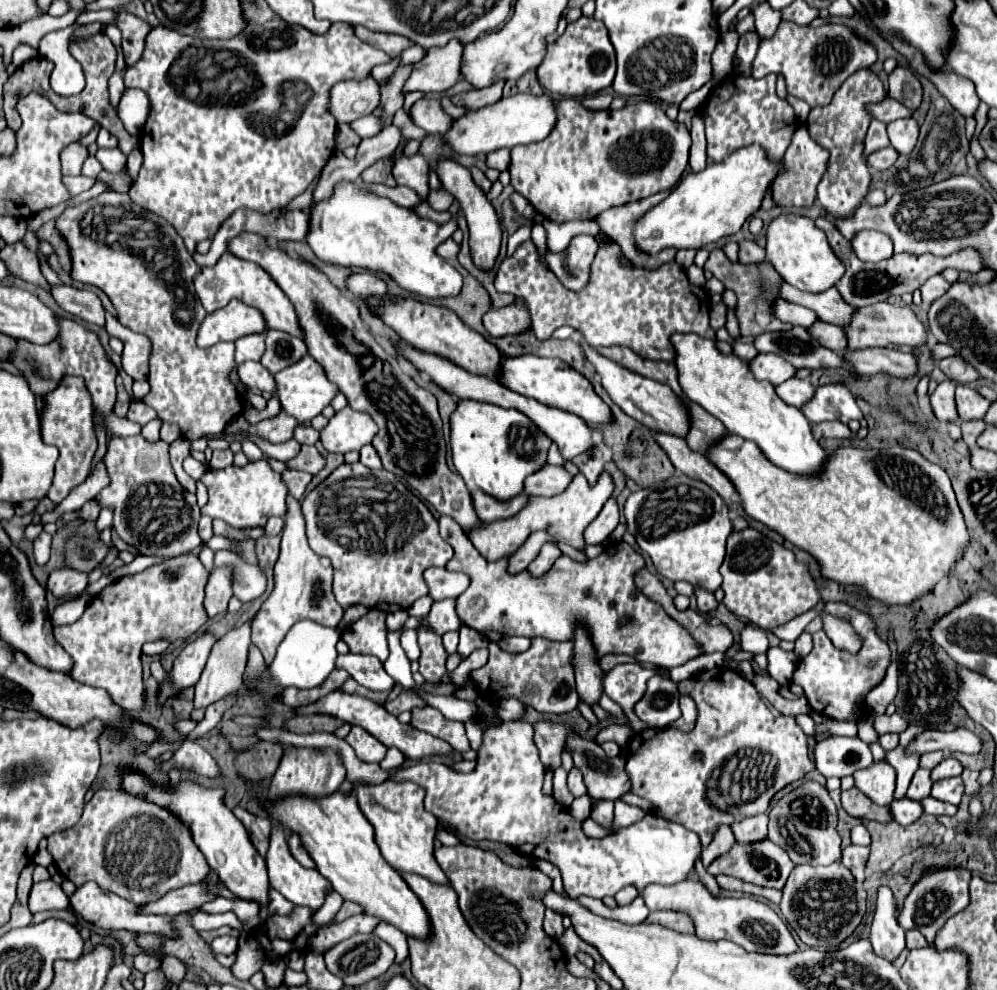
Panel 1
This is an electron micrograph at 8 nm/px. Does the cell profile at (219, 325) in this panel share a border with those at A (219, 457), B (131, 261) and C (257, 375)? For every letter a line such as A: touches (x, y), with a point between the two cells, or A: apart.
A: apart
B: touches (210, 345)
C: apart

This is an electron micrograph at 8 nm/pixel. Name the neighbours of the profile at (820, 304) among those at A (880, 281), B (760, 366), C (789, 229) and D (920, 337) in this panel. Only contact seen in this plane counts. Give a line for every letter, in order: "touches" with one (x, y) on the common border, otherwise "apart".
A: touches (843, 298)
B: apart
C: touches (803, 290)
D: touches (850, 318)

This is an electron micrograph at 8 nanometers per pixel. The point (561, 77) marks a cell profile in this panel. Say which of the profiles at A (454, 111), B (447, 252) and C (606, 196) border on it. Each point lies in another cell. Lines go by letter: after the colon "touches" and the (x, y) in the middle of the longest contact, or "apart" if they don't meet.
A: apart
B: apart
C: touches (566, 96)

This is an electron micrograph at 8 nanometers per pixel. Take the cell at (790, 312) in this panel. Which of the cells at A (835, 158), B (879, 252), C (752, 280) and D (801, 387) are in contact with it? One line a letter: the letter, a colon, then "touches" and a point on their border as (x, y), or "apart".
A: apart
B: apart
C: touches (770, 308)
D: apart

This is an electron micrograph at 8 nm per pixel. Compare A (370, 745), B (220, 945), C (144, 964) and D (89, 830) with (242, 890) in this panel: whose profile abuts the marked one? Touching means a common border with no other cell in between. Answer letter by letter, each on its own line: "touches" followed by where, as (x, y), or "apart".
A: apart
B: apart
C: apart
D: touches (177, 817)

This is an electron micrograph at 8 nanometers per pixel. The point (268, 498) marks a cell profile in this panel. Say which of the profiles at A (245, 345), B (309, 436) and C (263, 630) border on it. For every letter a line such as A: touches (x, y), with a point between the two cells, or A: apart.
A: apart
B: apart
C: touches (285, 505)

